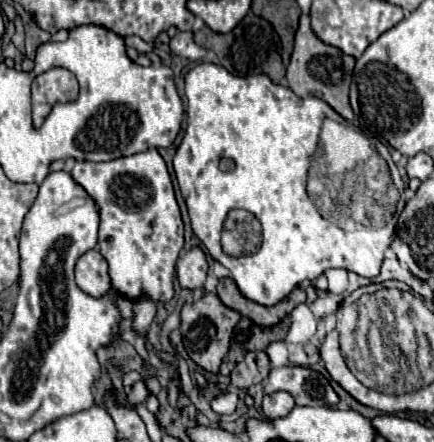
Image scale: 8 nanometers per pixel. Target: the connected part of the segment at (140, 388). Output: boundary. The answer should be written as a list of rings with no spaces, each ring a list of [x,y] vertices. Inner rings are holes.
[[[137,381],[137,383],[131,387],[131,391],[129,391],[129,395],[127,395],[125,399],[127,399],[129,405],[137,405],[137,403],[145,401],[147,395],[149,395],[149,391],[147,391],[147,387],[143,381]]]

